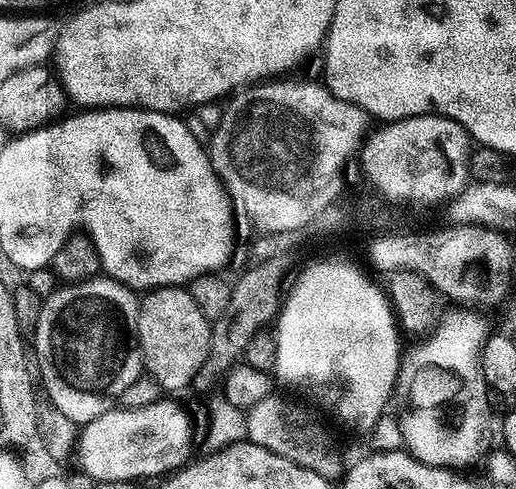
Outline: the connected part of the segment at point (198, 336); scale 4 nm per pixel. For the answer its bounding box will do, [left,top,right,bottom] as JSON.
[139,286,212,392]

